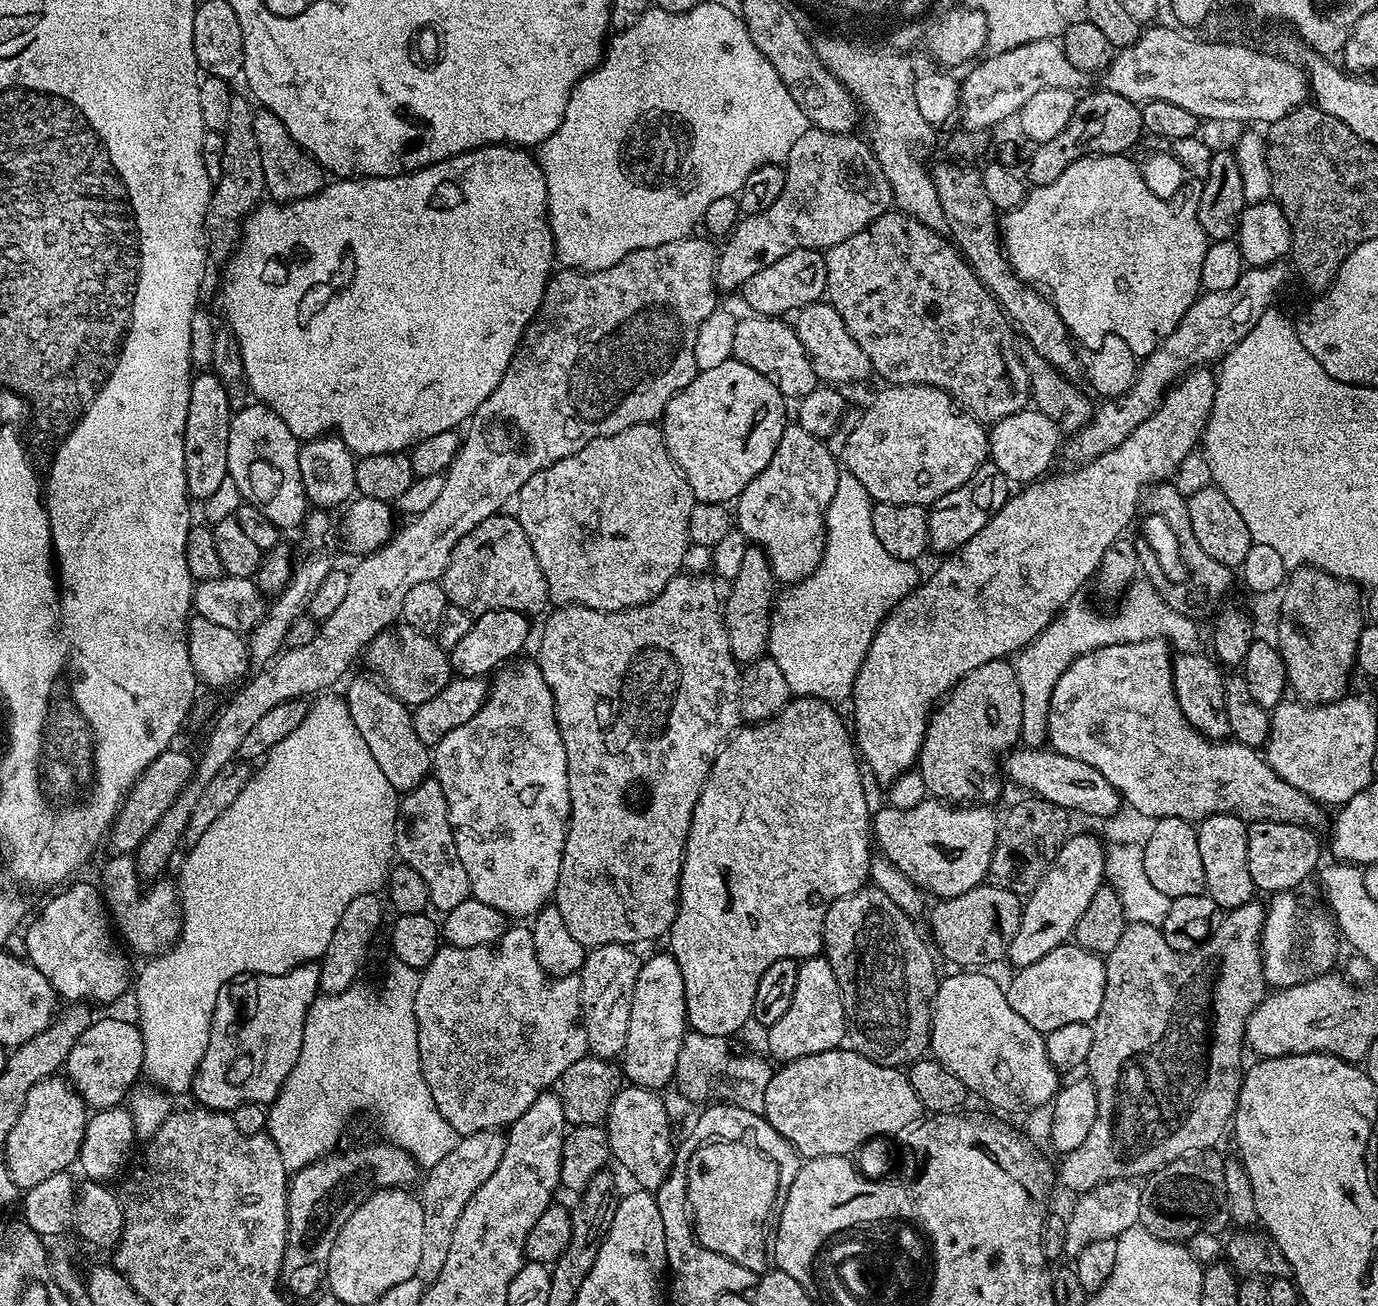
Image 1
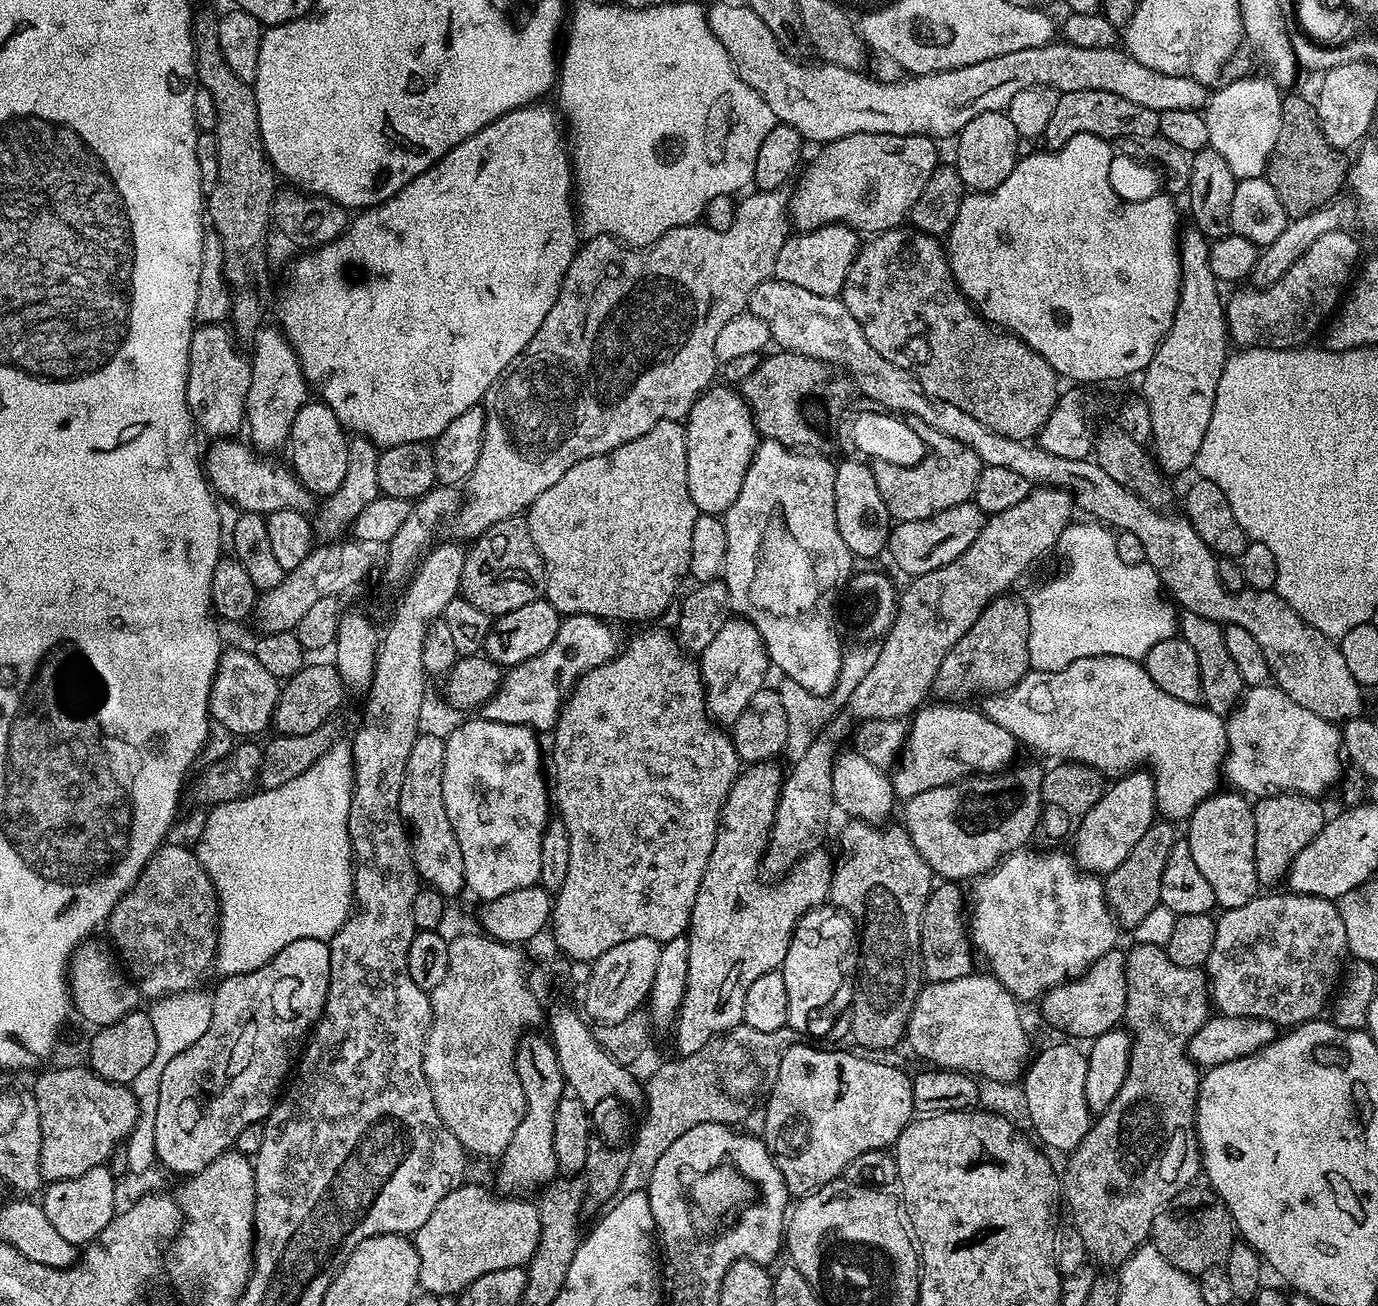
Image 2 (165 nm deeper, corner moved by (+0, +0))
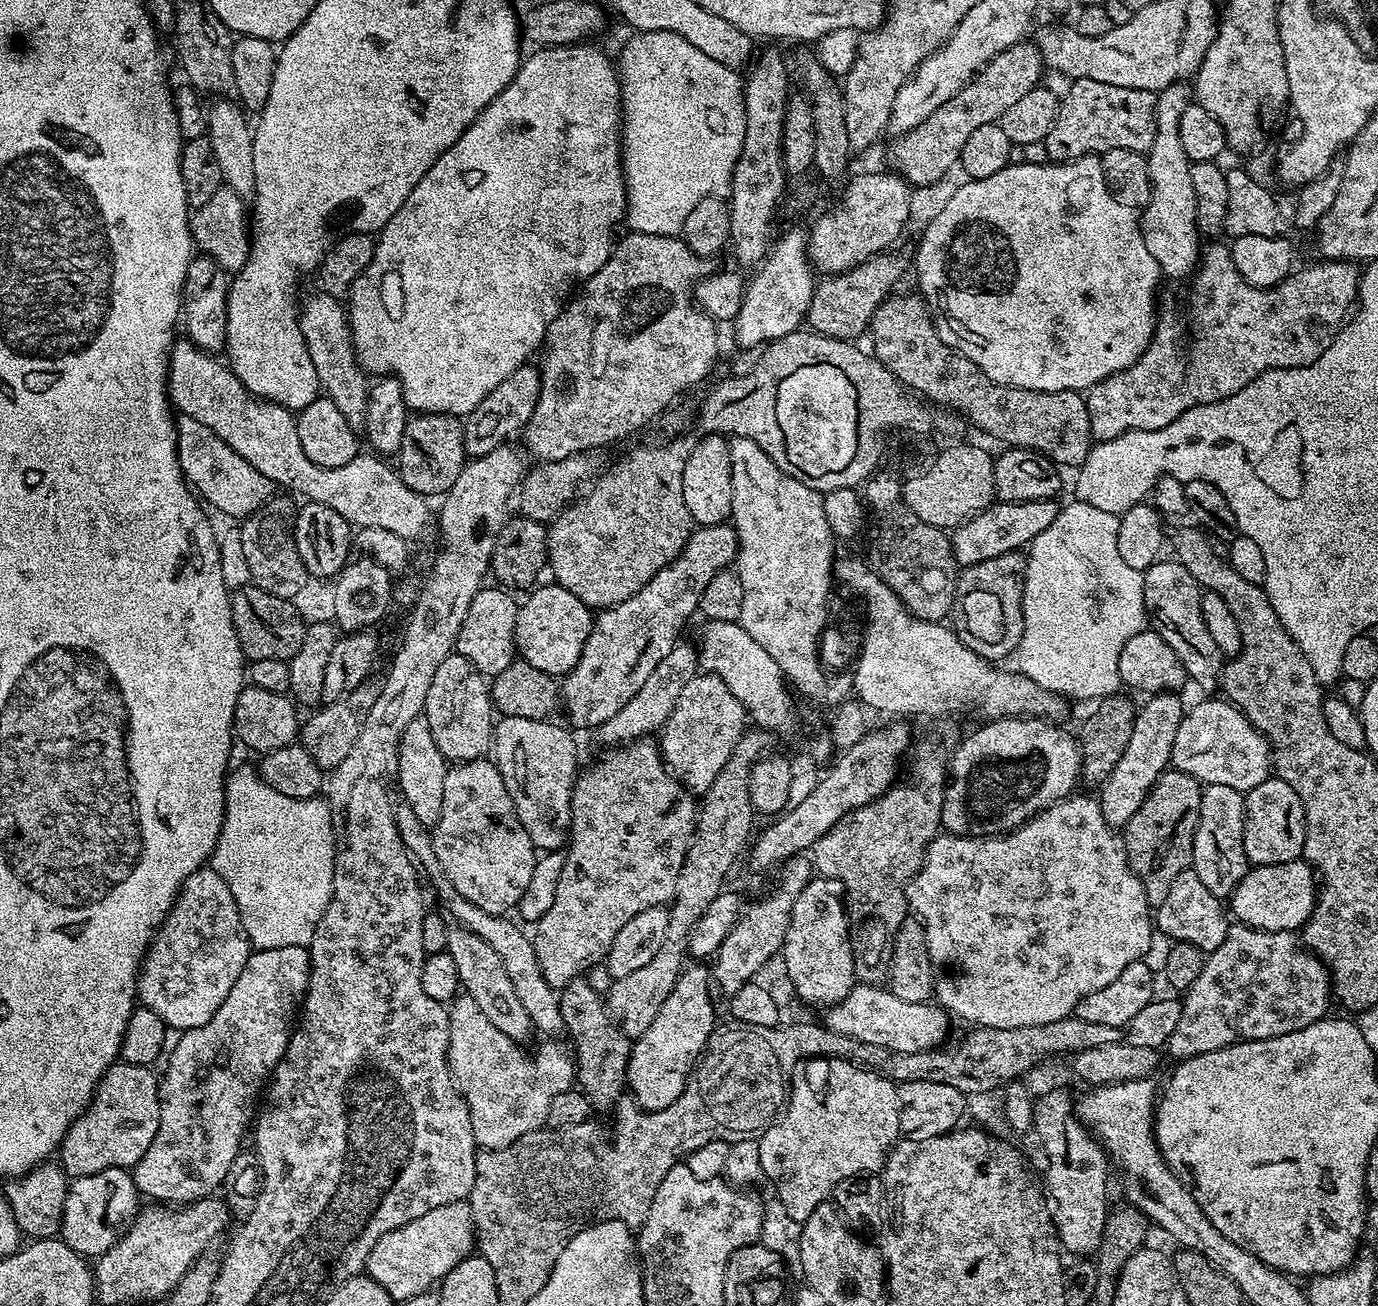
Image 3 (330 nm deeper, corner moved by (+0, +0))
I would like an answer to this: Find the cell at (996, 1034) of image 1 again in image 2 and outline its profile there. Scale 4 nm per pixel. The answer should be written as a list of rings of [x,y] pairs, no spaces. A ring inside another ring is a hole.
[[[973,974],[963,976],[962,978],[954,978],[954,982],[938,982],[937,984],[928,982],[923,985],[918,994],[918,998],[914,1002],[914,1010],[908,1019],[908,1031],[906,1033],[906,1044],[909,1044],[918,1055],[924,1060],[929,1060],[929,1065],[936,1068],[947,1068],[953,1072],[967,1072],[973,1078],[983,1078],[985,1081],[996,1080],[998,1083],[1013,1083],[1021,1079],[1022,1073],[1025,1071],[1026,1065],[1030,1060],[1028,1054],[1028,1032],[1024,1029],[1024,1020],[1020,1017],[1018,1001],[1016,997],[1010,995],[1006,990],[1006,986],[1002,986],[995,977],[990,974]]]

